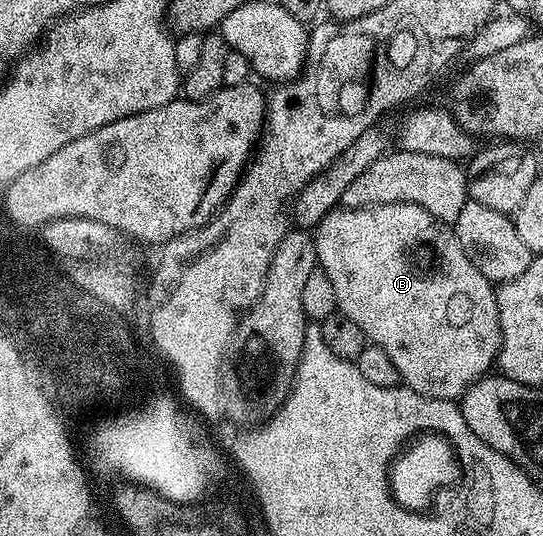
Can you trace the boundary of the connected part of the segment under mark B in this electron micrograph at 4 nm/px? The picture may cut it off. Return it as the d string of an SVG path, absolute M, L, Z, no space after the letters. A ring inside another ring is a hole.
M384 203L378 207L347 207L334 209L323 217L323 221L315 228L317 241L317 266L327 277L331 277L331 286L335 288L337 298L337 311L342 315L351 317L359 329L363 329L366 340L372 346L383 349L387 357L399 373L401 383L415 393L432 399L460 400L461 394L467 388L494 370L497 354L501 348L501 330L499 329L499 309L497 308L497 292L494 284L490 283L471 261L467 261L467 253L463 253L463 245L453 236L452 226L443 224L435 219L427 209L410 203Z

